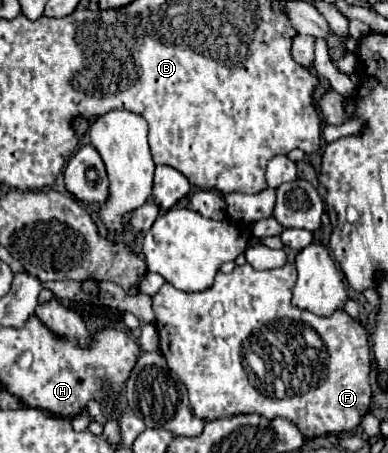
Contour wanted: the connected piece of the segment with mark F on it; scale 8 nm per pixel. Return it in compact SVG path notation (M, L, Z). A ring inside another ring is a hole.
M244 263L242 267L234 267L232 273L218 273L214 285L206 291L186 293L186 291L176 289L170 283L164 283L160 287L160 291L154 295L154 315L156 315L156 329L160 333L160 351L166 357L168 367L186 385L190 405L192 405L192 411L196 417L200 417L202 421L212 421L212 419L232 417L232 415L240 415L240 413L258 413L258 415L264 415L268 419L276 419L276 417L288 419L306 437L320 437L320 435L328 435L328 433L342 433L342 431L356 429L360 419L370 411L370 395L372 395L370 371L372 369L370 369L370 345L368 345L368 335L366 335L364 325L360 321L352 319L344 309L338 309L328 317L320 317L320 315L314 315L306 309L294 307L290 303L294 281L296 281L294 263L286 263L282 267L268 269L268 271L256 271L252 265ZM310 333L316 333L318 339L310 339Z

